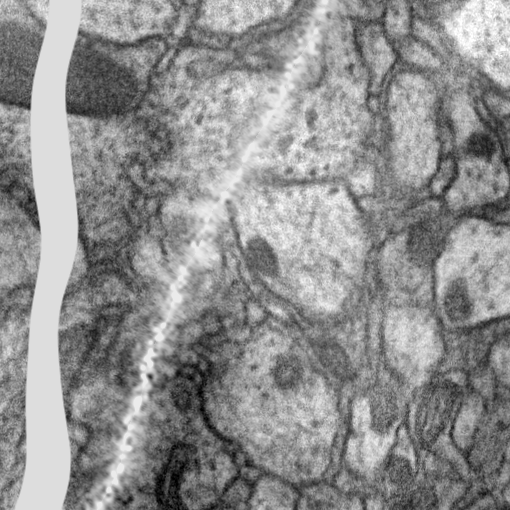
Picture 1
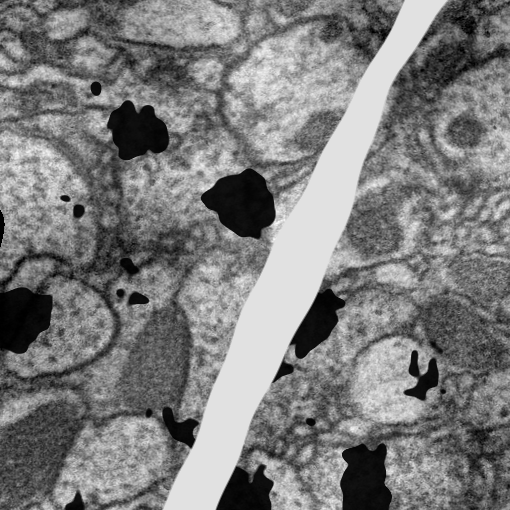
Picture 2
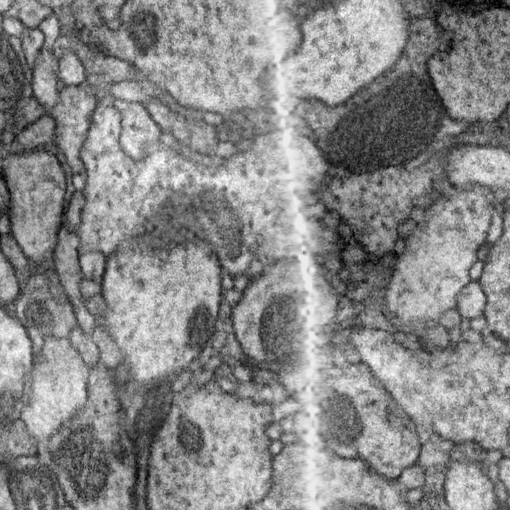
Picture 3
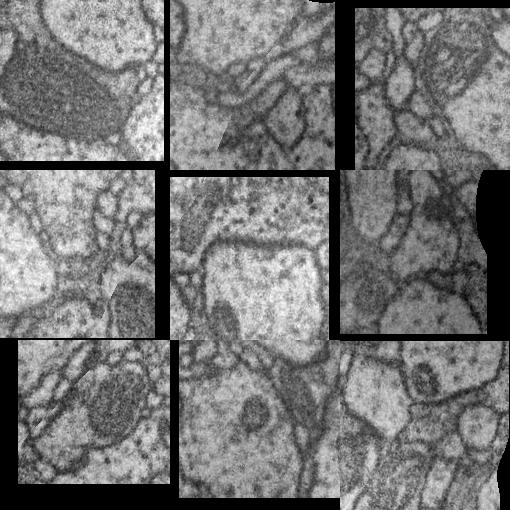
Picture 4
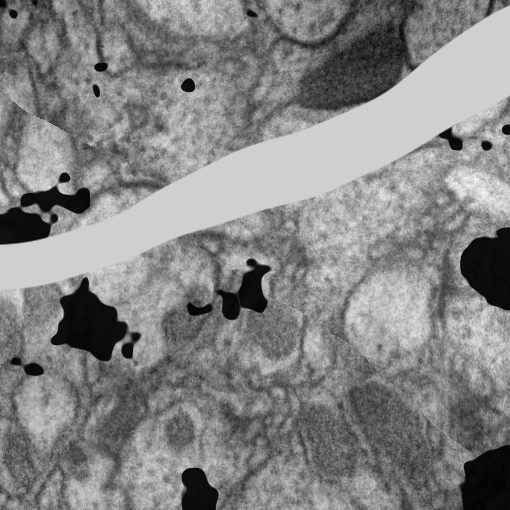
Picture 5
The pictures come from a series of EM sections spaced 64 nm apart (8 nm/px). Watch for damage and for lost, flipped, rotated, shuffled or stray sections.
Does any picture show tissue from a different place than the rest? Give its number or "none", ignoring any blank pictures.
none

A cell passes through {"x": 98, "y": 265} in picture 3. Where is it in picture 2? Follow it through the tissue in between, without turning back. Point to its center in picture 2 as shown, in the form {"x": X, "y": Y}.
{"x": 207, "y": 73}

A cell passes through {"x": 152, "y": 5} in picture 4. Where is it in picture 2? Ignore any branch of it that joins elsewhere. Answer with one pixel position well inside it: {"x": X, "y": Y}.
{"x": 29, "y": 278}

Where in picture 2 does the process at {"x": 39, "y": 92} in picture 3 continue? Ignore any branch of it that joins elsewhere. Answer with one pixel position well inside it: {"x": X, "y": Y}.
{"x": 66, "y": 23}

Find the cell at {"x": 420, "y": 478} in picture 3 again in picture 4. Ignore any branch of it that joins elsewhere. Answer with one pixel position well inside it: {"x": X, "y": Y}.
{"x": 44, "y": 472}

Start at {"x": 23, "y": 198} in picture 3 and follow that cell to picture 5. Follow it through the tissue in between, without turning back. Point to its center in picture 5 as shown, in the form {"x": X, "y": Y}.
{"x": 46, "y": 152}

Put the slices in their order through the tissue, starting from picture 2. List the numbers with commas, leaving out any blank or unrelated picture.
2, 5, 1, 4, 3

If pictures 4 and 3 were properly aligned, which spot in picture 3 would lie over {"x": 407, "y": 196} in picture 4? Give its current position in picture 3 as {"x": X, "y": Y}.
{"x": 2, "y": 218}

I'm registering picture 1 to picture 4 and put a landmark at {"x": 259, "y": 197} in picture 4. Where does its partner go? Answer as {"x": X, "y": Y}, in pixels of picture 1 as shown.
{"x": 290, "y": 128}

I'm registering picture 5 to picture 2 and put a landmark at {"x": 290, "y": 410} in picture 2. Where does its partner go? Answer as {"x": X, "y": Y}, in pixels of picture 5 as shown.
{"x": 407, "y": 215}

